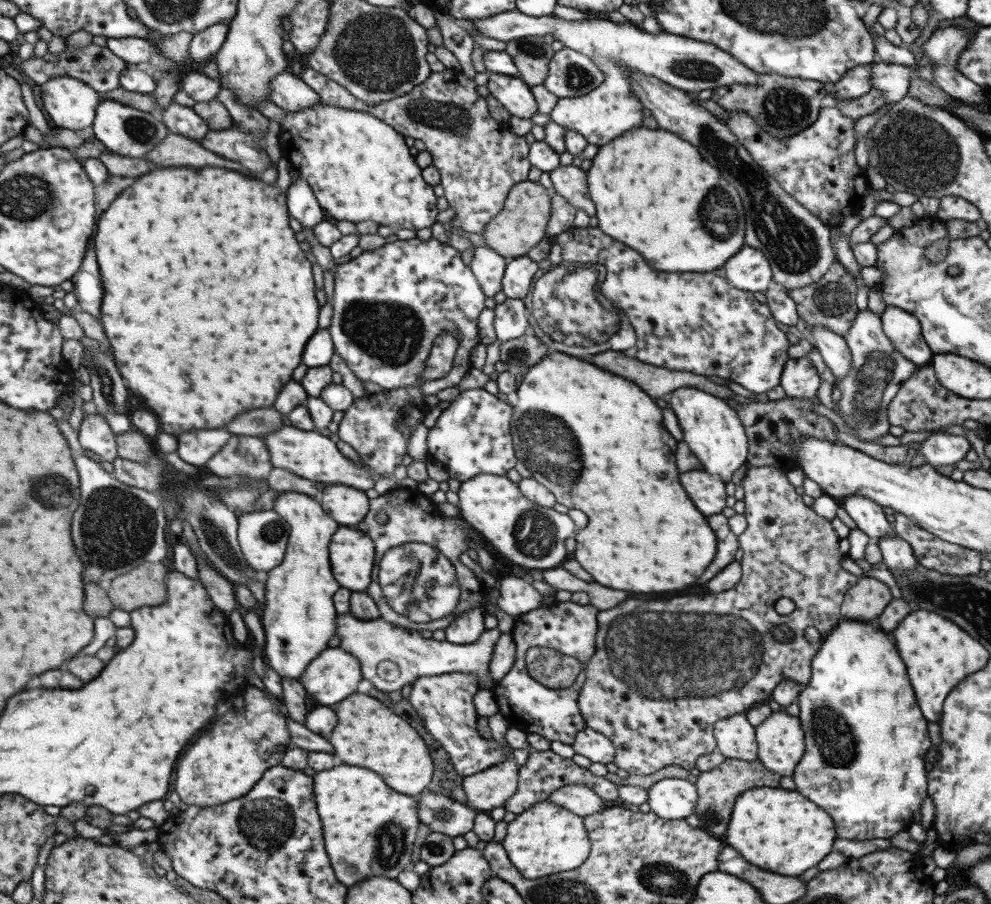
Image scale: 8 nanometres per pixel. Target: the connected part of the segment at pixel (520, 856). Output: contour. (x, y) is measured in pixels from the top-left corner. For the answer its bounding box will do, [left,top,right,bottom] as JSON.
[501,800,591,880]

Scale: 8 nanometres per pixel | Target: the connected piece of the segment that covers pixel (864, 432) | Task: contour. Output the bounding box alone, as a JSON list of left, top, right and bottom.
[834,308,918,442]

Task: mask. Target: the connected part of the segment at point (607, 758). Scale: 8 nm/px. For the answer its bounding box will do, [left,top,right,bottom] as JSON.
[572,726,615,764]

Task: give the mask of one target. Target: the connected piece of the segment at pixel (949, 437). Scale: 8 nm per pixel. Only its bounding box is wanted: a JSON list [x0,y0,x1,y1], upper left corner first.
[918,433,972,470]

